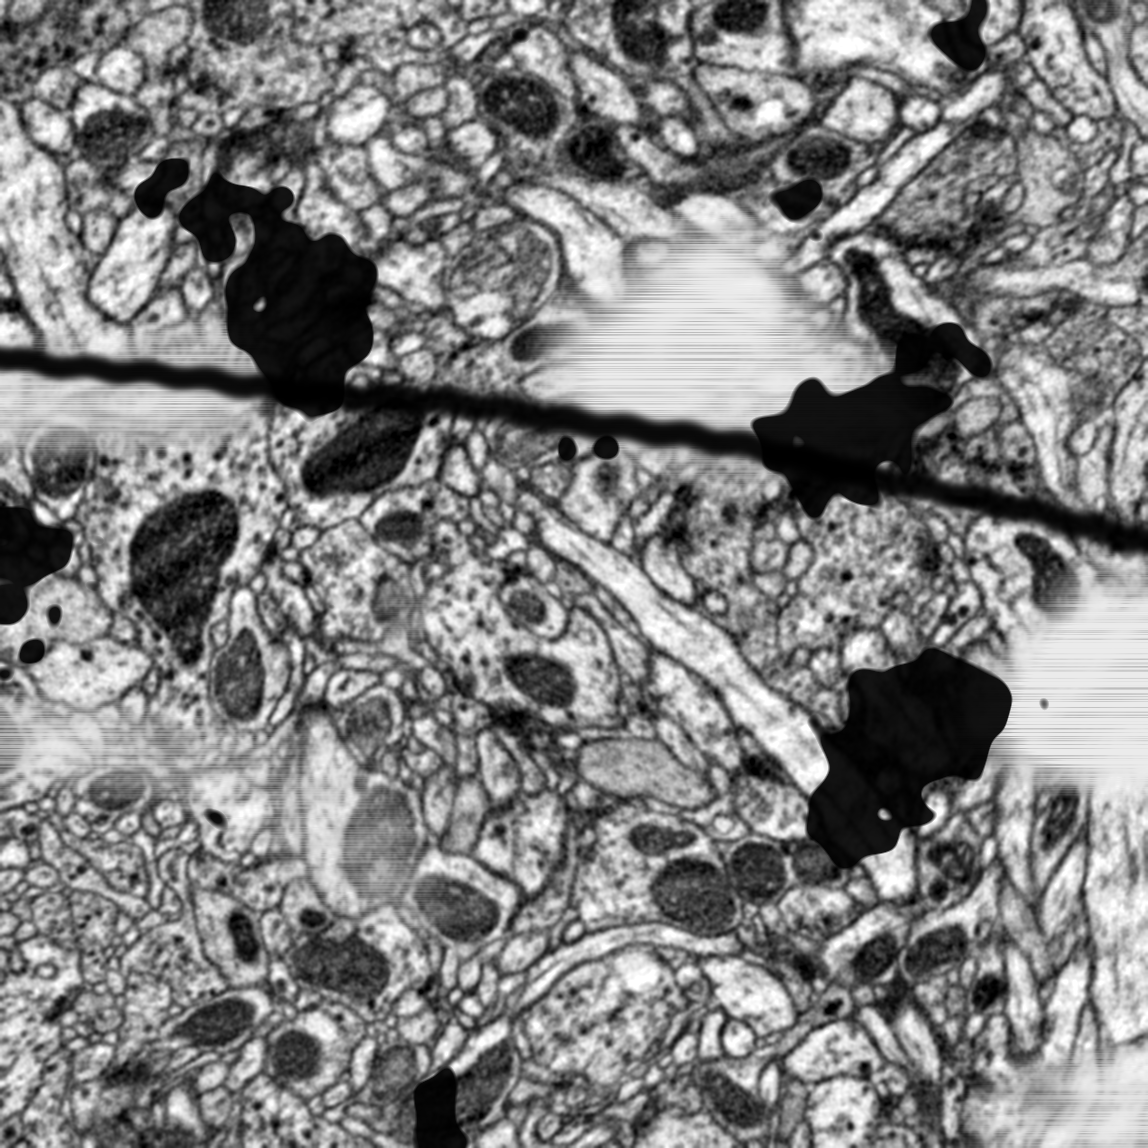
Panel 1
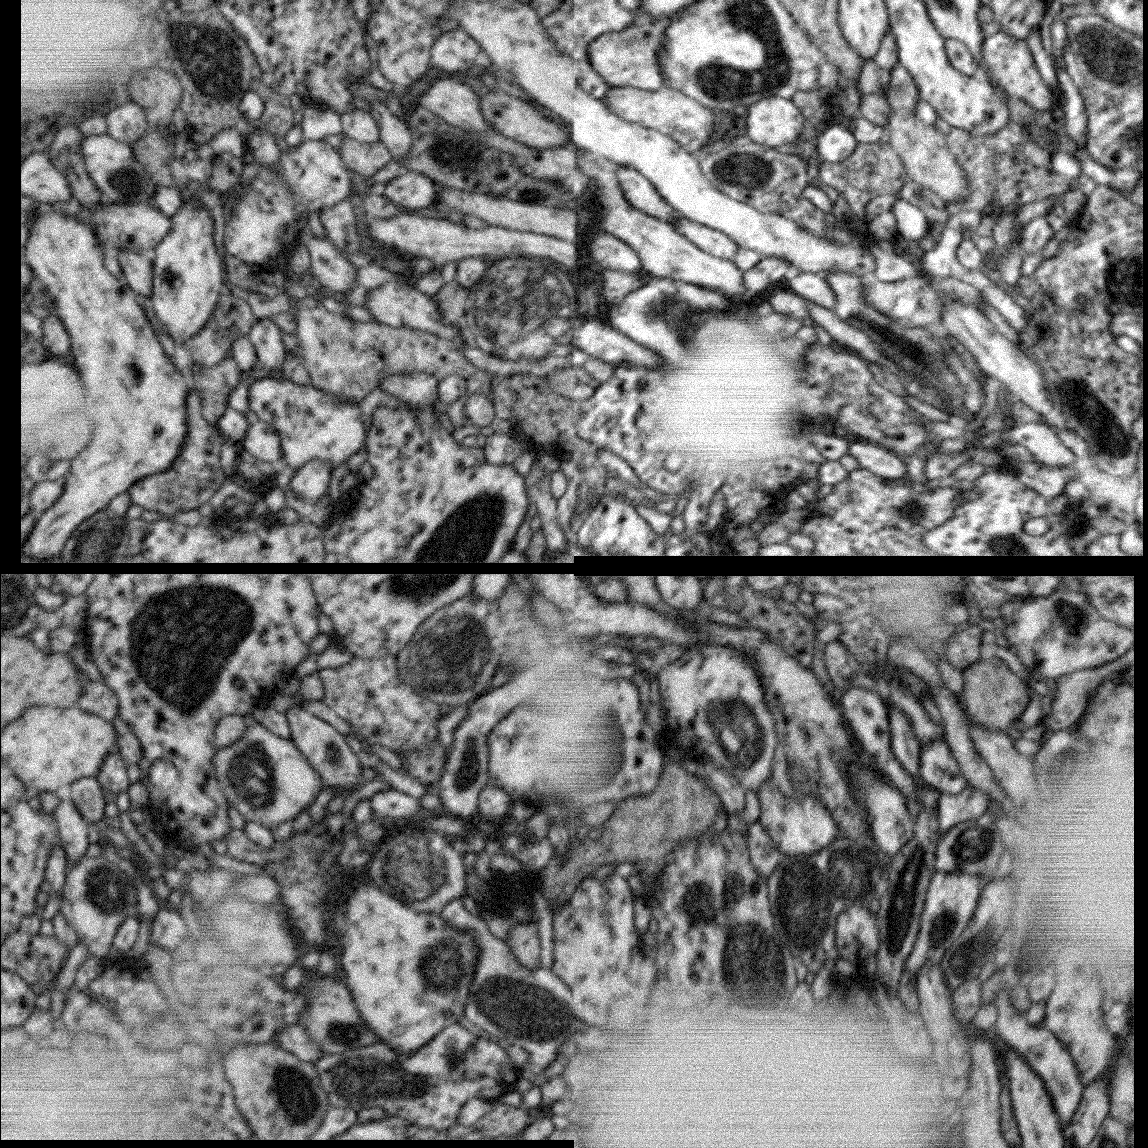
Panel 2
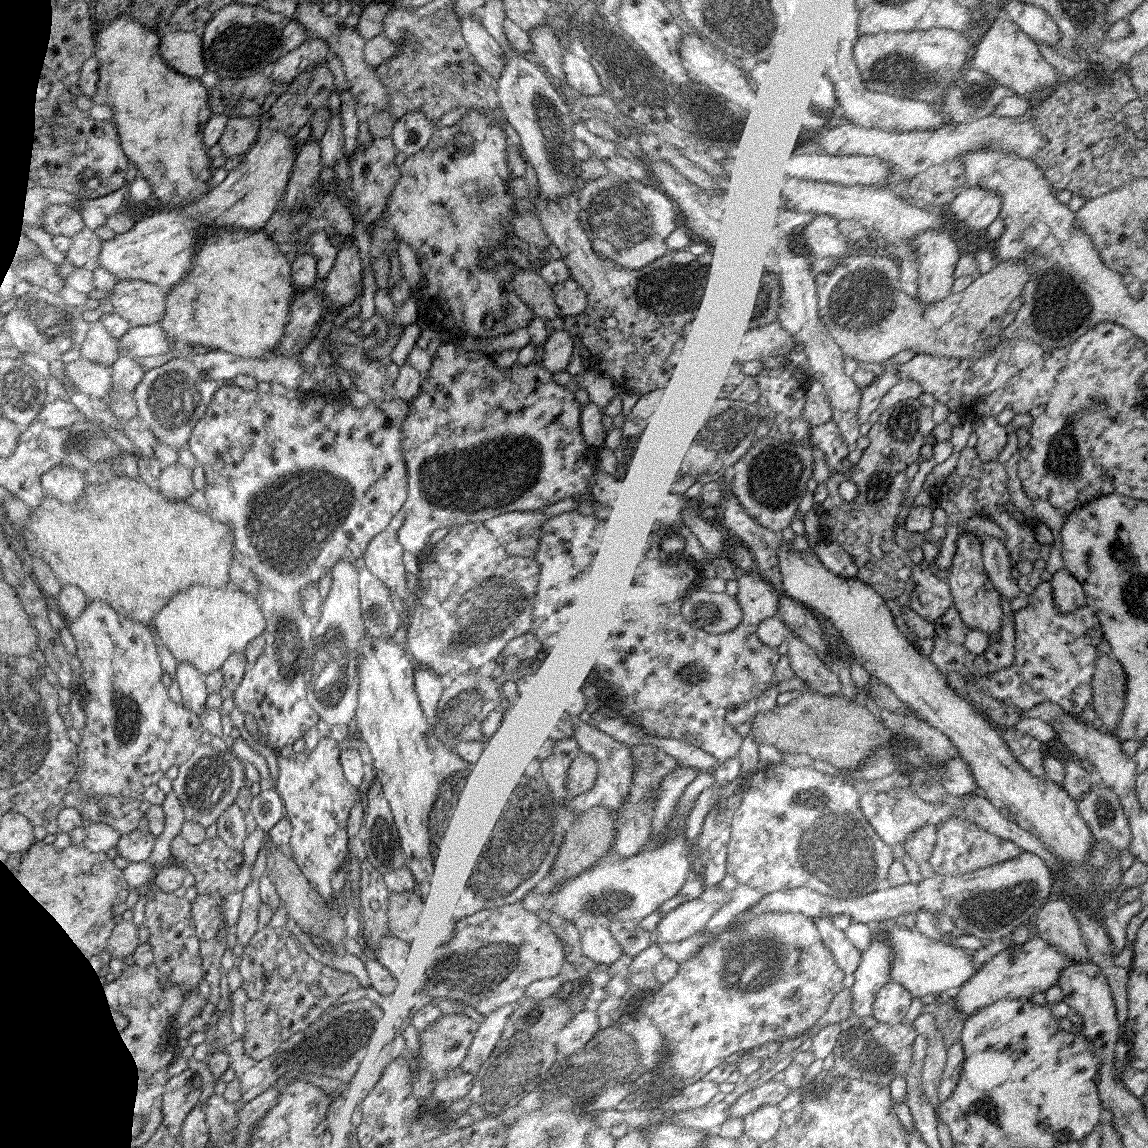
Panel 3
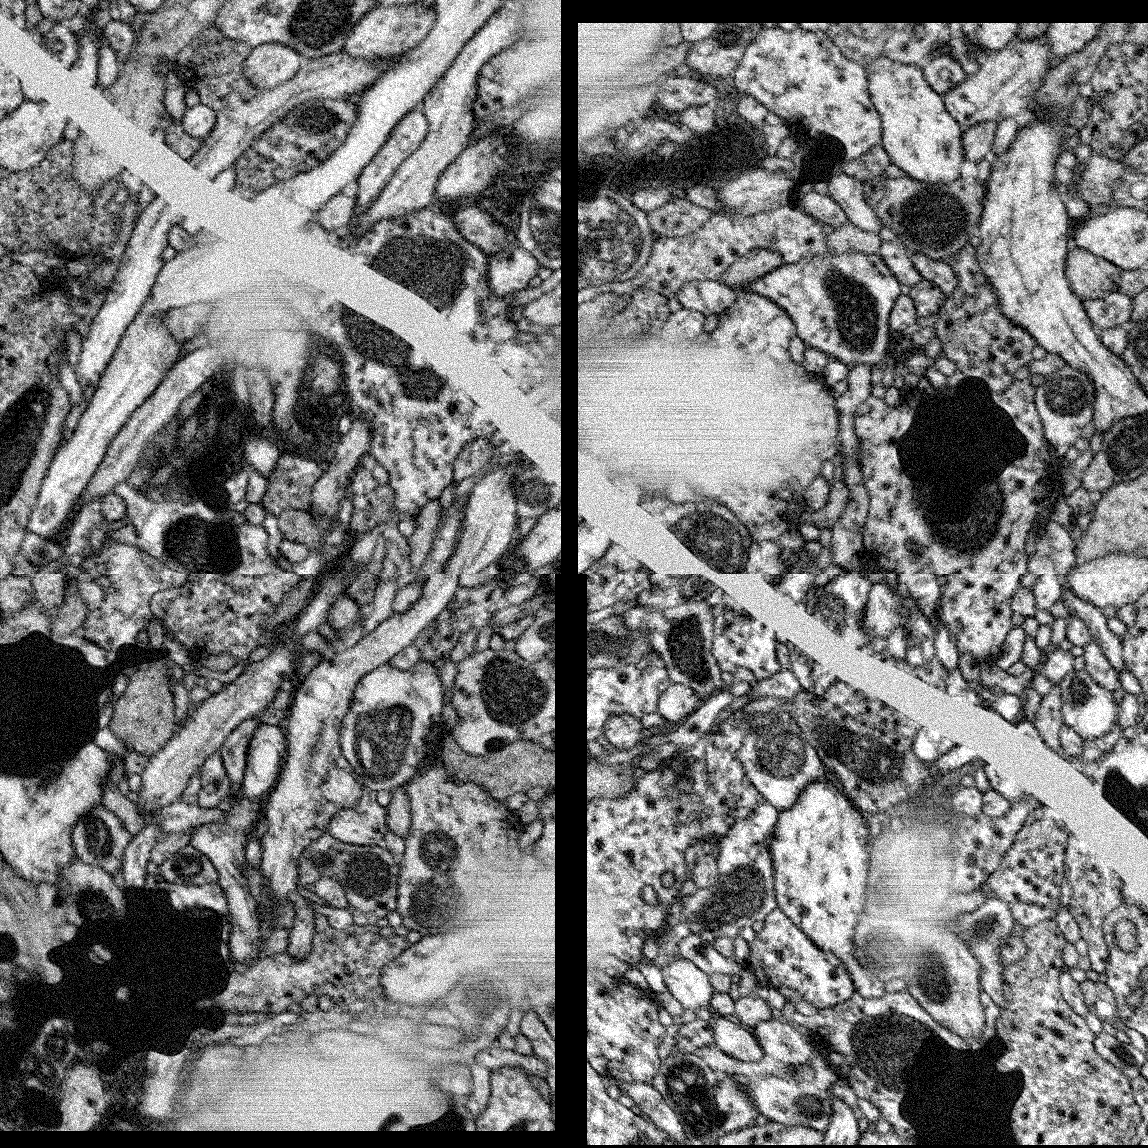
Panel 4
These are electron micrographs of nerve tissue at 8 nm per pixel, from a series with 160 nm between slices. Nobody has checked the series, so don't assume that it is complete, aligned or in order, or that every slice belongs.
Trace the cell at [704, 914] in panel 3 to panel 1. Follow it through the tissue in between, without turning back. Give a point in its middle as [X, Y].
[525, 950]

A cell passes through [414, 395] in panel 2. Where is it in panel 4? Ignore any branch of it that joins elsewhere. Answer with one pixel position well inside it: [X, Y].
[755, 263]

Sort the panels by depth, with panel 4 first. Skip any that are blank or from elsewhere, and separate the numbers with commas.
4, 2, 1, 3

